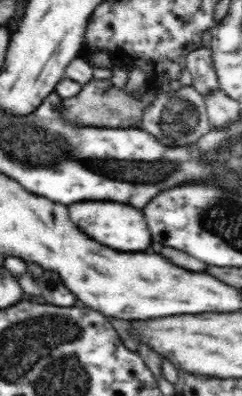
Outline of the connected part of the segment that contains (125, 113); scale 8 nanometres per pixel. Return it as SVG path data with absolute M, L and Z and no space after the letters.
M92 78L88 84L83 84L81 90L72 98L63 99L62 113L66 122L74 126L106 126L121 128L137 126L143 115L143 110L155 99L157 92L149 91L142 99L134 99L126 89L118 89L111 80Z

